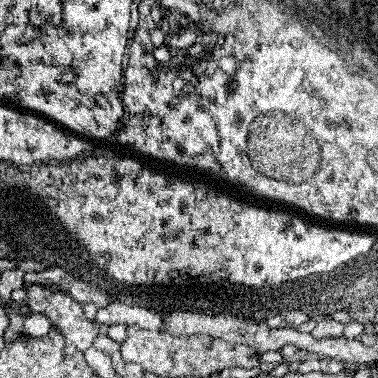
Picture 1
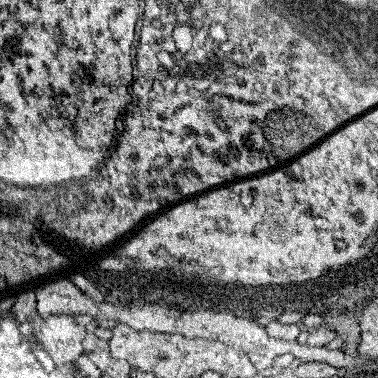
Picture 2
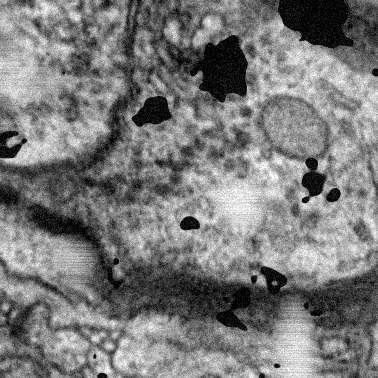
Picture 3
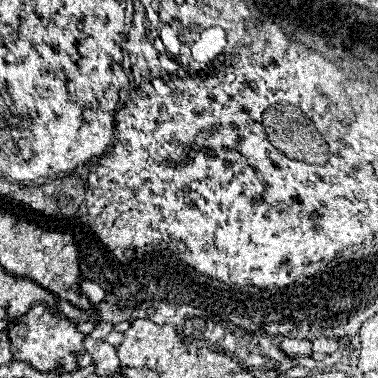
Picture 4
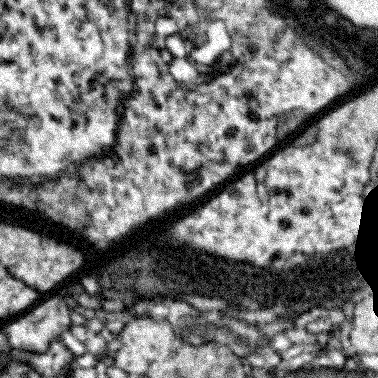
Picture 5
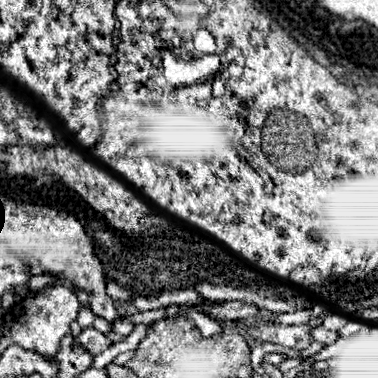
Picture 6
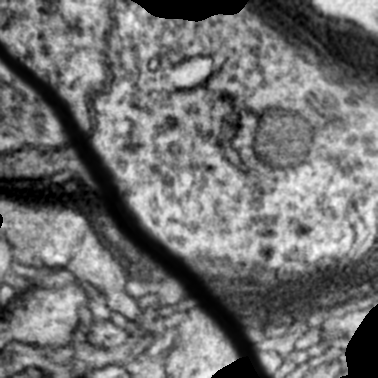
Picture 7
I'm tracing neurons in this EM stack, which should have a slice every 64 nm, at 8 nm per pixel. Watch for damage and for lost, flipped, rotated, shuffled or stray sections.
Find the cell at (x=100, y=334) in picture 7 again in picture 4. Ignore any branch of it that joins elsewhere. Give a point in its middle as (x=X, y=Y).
(x=105, y=356)

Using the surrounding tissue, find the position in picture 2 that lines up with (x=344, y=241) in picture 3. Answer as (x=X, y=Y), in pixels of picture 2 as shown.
(x=340, y=227)

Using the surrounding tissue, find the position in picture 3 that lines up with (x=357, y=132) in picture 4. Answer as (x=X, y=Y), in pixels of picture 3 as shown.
(x=360, y=115)

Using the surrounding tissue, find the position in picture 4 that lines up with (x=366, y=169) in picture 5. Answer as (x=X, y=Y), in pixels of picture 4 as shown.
(x=376, y=181)

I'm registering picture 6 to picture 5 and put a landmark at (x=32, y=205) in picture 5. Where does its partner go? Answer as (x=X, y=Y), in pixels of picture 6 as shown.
(x=37, y=172)

